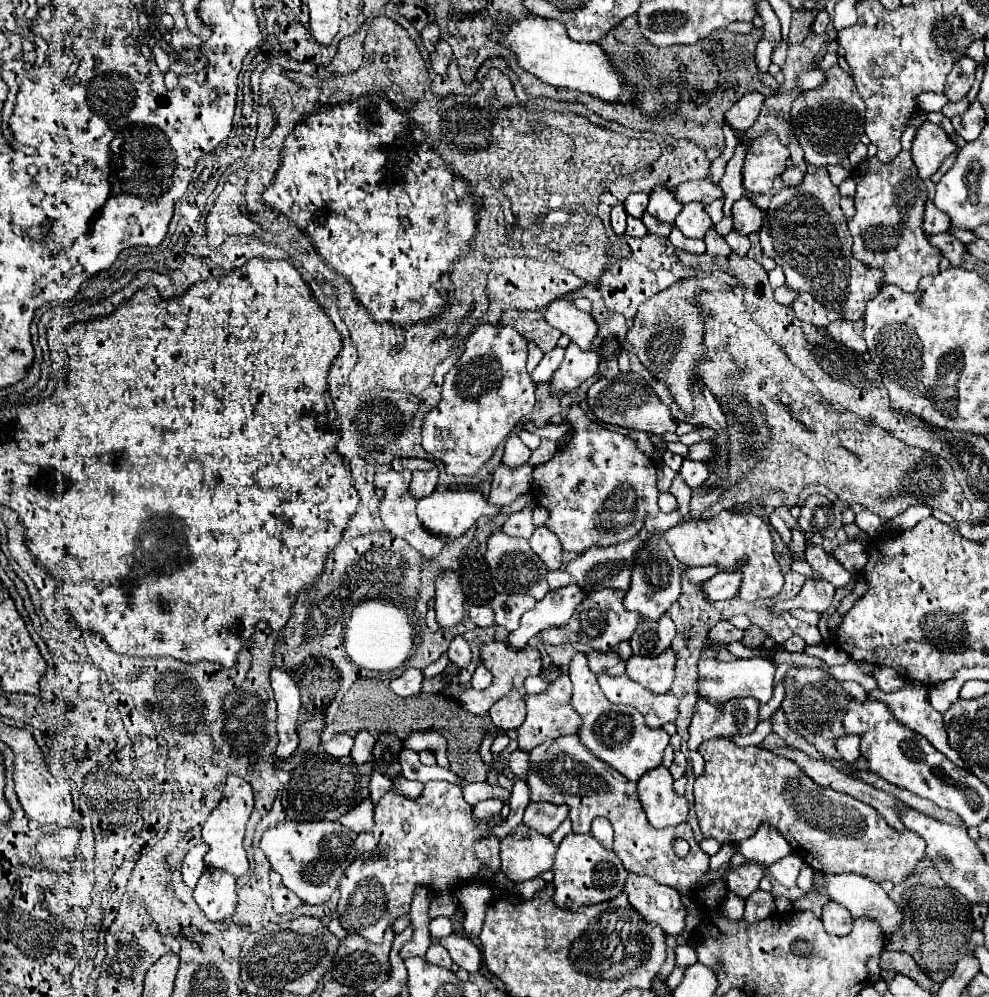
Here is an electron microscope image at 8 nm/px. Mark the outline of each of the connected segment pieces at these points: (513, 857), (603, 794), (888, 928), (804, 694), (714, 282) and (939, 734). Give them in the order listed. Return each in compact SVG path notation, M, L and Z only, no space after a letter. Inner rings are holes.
M518 825L502 843L500 843L500 869L516 883L536 877L542 871L548 871L554 865L556 845L550 837Z
M562 735L560 739L540 743L528 751L528 755L532 763L526 773L530 799L566 805L574 833L590 833L594 815L606 817L614 829L614 851L628 871L636 875L650 875L656 881L680 891L692 891L690 887L694 887L694 883L698 883L698 879L708 871L706 867L710 857L696 845L692 827L688 823L680 823L676 827L654 829L638 803L636 783L628 781L622 773L614 771L610 765L586 751L578 735ZM676 839L684 839L690 845L690 853L684 859L674 855L672 845Z
M850 873L850 875L822 875L822 877L824 877L826 885L822 889L818 889L820 893L830 895L832 901L836 901L836 903L844 905L846 909L850 909L852 915L868 917L868 919L876 921L886 935L892 935L892 933L900 931L902 911L892 903L892 899L880 889L878 883L866 879L864 875L854 875L854 873Z
M808 665L788 669L784 681L786 681L786 695L780 709L786 715L788 727L794 733L802 735L810 745L814 745L828 759L836 759L852 771L870 771L864 755L860 755L854 763L848 763L836 751L836 741L846 735L842 731L842 707L846 707L846 691L842 689L840 681L834 679L830 673L826 673L822 667L808 667Z
M712 271L706 273L704 277L688 277L666 291L656 293L648 301L644 301L638 307L638 313L634 315L634 325L626 333L626 341L634 347L638 359L642 365L654 375L654 379L662 381L672 399L680 405L686 415L692 415L694 405L692 405L692 391L694 391L694 381L698 379L698 363L706 357L704 349L704 317L698 307L696 297L700 293L720 293L720 291L732 291L744 287L744 283L738 283L728 273Z
M906 683L896 693L882 693L882 691L870 691L868 697L878 699L882 705L890 707L890 713L908 729L920 733L926 737L940 753L944 753L948 759L952 759L958 767L966 767L962 759L958 759L958 753L948 745L946 729L942 723L942 713L934 711L928 701L928 689L922 687L922 683Z

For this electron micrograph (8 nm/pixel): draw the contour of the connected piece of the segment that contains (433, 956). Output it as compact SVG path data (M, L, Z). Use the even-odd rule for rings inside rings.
M430 945L428 953L426 953L426 961L436 963L436 965L440 965L444 969L450 969L452 967L452 959L450 959L448 951L442 945Z

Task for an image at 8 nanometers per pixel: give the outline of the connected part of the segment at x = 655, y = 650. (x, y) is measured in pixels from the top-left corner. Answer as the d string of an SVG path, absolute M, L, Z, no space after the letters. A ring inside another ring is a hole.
M662 615L662 619L656 621L642 619L634 635L630 637L632 653L644 657L656 657L670 647L674 635L676 635L676 627L668 615Z

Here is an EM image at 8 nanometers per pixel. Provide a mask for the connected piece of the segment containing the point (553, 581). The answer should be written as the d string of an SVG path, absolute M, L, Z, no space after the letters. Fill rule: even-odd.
M550 571L548 573L548 585L550 589L560 589L570 583L570 575L566 571Z

